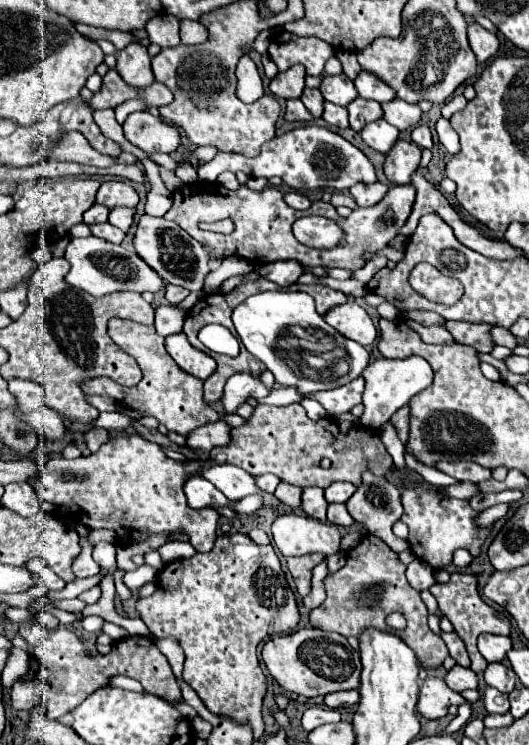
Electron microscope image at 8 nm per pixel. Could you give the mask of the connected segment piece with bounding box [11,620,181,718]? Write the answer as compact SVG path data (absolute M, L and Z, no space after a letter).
M25 622L19 628L19 634L31 644L29 668L25 676L21 676L11 688L11 704L15 710L31 710L41 698L45 698L47 718L61 718L79 702L83 702L91 692L101 686L107 686L111 676L129 676L143 684L143 688L151 694L163 696L167 700L181 700L181 690L175 682L171 666L167 658L159 652L153 640L141 636L129 636L113 644L113 650L105 656L93 656L85 650L83 642L69 628L59 625L57 630L45 630L39 622Z

